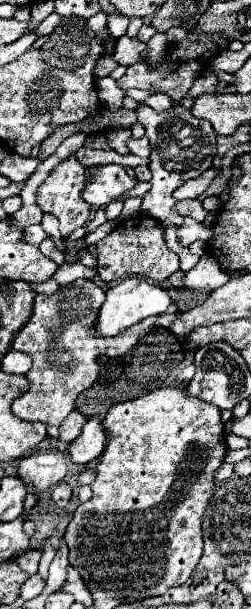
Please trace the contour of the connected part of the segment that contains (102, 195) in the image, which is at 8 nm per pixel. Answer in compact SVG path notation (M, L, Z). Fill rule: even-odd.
M93 165L87 167L87 185L83 187L83 199L93 207L101 207L119 199L135 183L137 179L131 179L123 165Z

